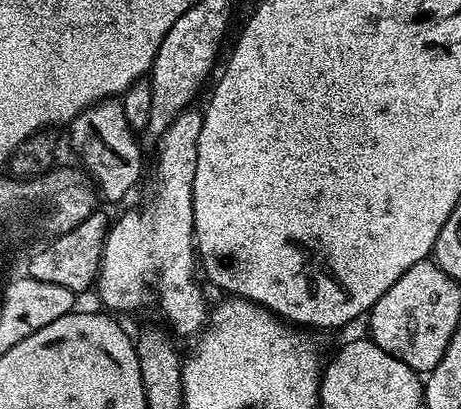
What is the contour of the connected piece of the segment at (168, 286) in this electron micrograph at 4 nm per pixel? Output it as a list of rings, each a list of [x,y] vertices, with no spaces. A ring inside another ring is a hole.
[[[187,109],[178,114],[168,125],[168,129],[163,135],[157,136],[158,143],[158,164],[154,167],[154,192],[150,195],[150,200],[142,207],[139,215],[122,215],[118,220],[109,224],[106,240],[104,241],[104,249],[102,250],[102,264],[98,270],[98,278],[96,280],[96,292],[98,291],[98,299],[103,303],[105,310],[110,313],[118,313],[114,311],[134,311],[137,307],[142,307],[150,298],[155,295],[158,303],[162,306],[162,315],[166,318],[165,326],[169,328],[175,336],[190,335],[194,337],[201,332],[202,328],[208,322],[208,306],[206,307],[206,295],[202,292],[202,287],[198,283],[194,283],[194,267],[196,271],[196,240],[194,237],[194,178],[196,177],[196,145],[200,141],[200,129],[202,128],[203,112],[201,110]]]

